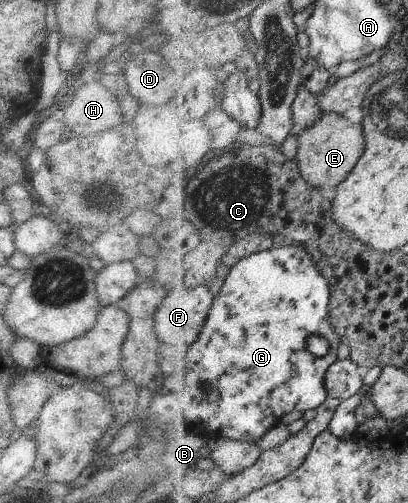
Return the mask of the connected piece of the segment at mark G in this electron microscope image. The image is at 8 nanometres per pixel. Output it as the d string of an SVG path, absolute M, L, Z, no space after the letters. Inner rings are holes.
M290 246L290 248L276 248L269 251L259 252L246 257L242 264L237 264L226 283L222 288L222 292L218 295L209 321L205 324L201 337L198 342L188 347L182 354L172 354L167 360L167 374L163 386L155 392L152 402L149 404L149 413L151 421L155 424L153 429L144 429L141 435L154 435L156 433L169 434L185 434L196 433L208 436L209 440L217 438L232 439L237 441L255 442L268 434L275 426L282 423L282 418L294 410L306 412L306 410L318 410L330 398L328 389L326 388L326 377L330 368L338 360L338 350L342 346L342 340L338 331L334 328L331 321L330 307L332 302L332 290L330 290L330 282L326 280L326 276L318 270L316 262L312 260L312 256L298 246ZM312 336L323 336L329 341L329 353L323 357L316 356L310 352L308 348L308 340ZM204 382L212 384L212 386L204 386Z

